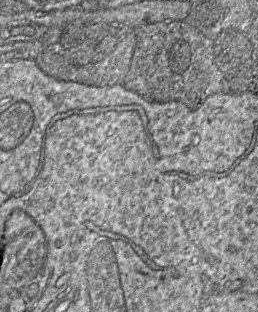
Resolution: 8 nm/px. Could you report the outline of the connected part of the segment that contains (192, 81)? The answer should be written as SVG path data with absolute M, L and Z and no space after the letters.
M161 21L132 28L136 37L130 67L122 85L148 101L178 101L191 109L222 91L223 72L214 61L213 40L186 21Z

